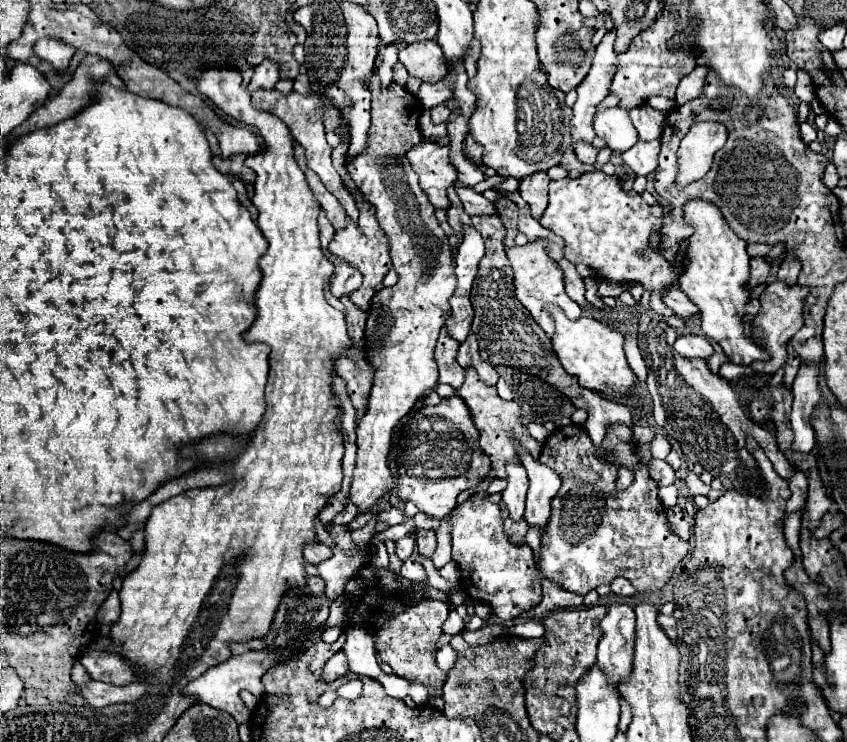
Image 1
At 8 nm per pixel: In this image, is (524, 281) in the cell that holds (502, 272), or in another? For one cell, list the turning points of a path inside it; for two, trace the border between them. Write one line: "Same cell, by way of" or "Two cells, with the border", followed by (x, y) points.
Two cells, with the border (506, 248), (506, 254), (513, 268), (516, 296), (528, 309), (531, 317), (538, 323), (538, 326), (544, 330), (548, 338), (551, 338)

